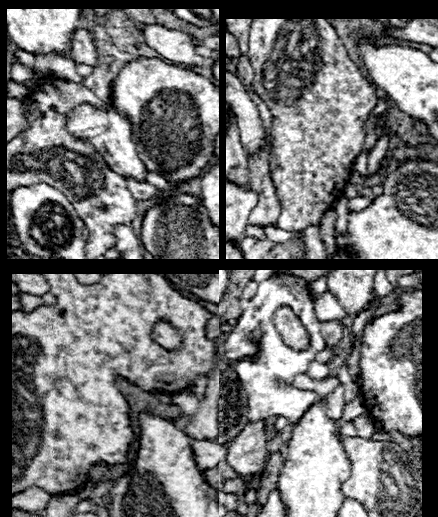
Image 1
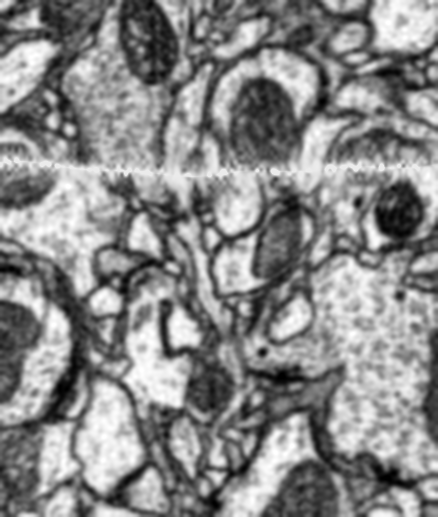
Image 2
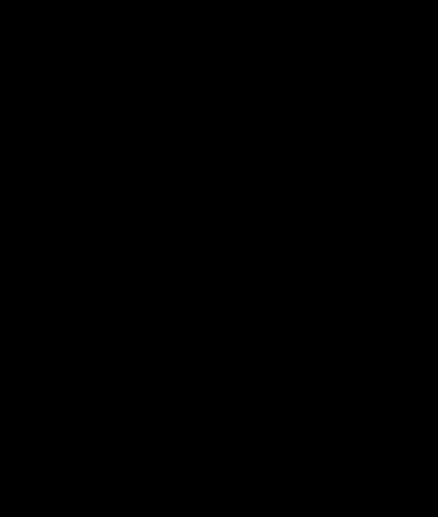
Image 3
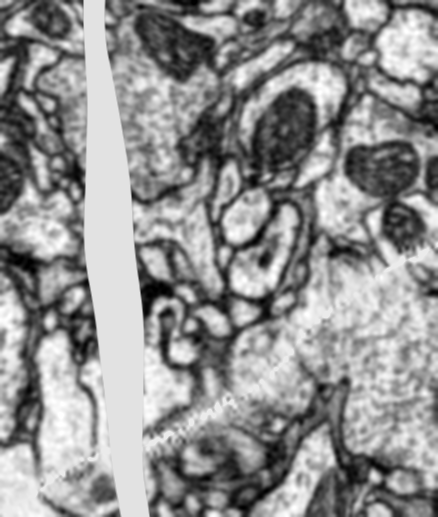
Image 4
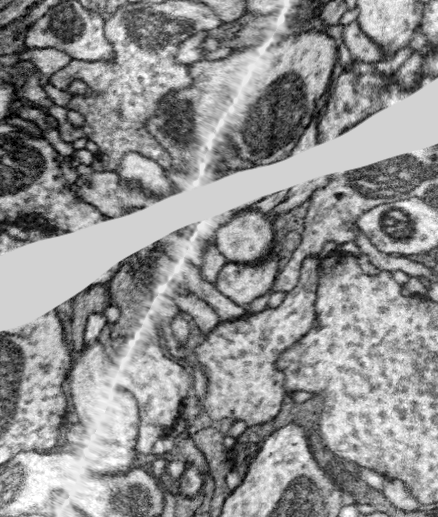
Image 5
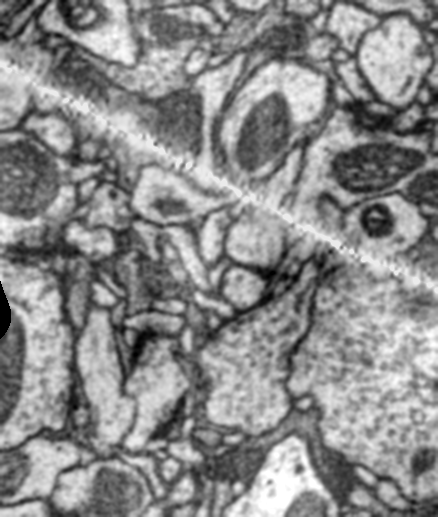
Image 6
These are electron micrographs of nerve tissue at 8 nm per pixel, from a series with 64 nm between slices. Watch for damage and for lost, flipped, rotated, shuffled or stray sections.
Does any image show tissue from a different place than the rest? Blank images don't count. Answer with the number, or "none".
none

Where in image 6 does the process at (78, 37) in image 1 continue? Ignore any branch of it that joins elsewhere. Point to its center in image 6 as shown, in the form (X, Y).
(322, 48)

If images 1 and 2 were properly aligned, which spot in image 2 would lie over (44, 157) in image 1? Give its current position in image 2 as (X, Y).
(392, 144)

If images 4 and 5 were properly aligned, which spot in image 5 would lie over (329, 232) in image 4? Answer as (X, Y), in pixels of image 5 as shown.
(322, 240)

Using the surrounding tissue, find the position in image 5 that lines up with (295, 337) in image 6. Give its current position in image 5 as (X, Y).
(295, 339)

